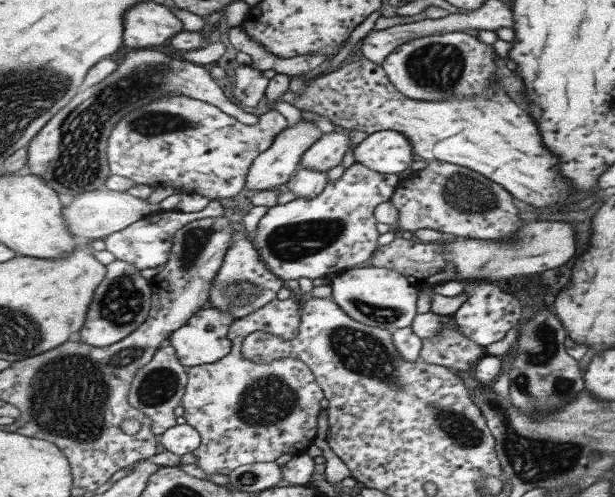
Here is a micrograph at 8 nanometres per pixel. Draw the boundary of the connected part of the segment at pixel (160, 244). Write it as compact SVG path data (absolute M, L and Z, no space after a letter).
M218 199L210 200L209 204L198 212L186 213L178 210L160 210L148 216L146 219L139 220L128 226L124 230L110 234L103 239L105 250L114 254L118 260L130 262L136 268L144 270L144 268L156 268L166 264L172 254L174 247L174 237L176 233L186 224L198 219L220 217L224 215L224 206L220 204Z

